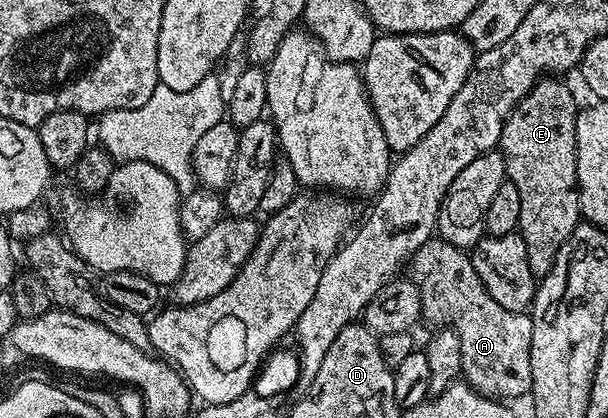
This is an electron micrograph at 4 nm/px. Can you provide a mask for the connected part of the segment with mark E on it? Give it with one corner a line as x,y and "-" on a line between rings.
549,75
540,78
536,82
536,86
523,98
514,108
512,114
506,119
504,130
500,136
500,144
498,150
505,159
505,171
507,180
514,183
514,187
518,187
518,196
522,199
522,215
520,216
520,228
518,230
520,238
526,243
526,257
530,259
530,271
538,279
545,277
550,271
550,267
554,267
554,259
558,255
558,251
562,247
562,243
566,243
566,239
570,239
570,235
574,231
576,225
581,224
582,214
580,212
580,195
576,192
576,144
574,143
574,127
576,126
576,115
578,112
578,104
576,105
576,97
572,94
570,86
556,75

